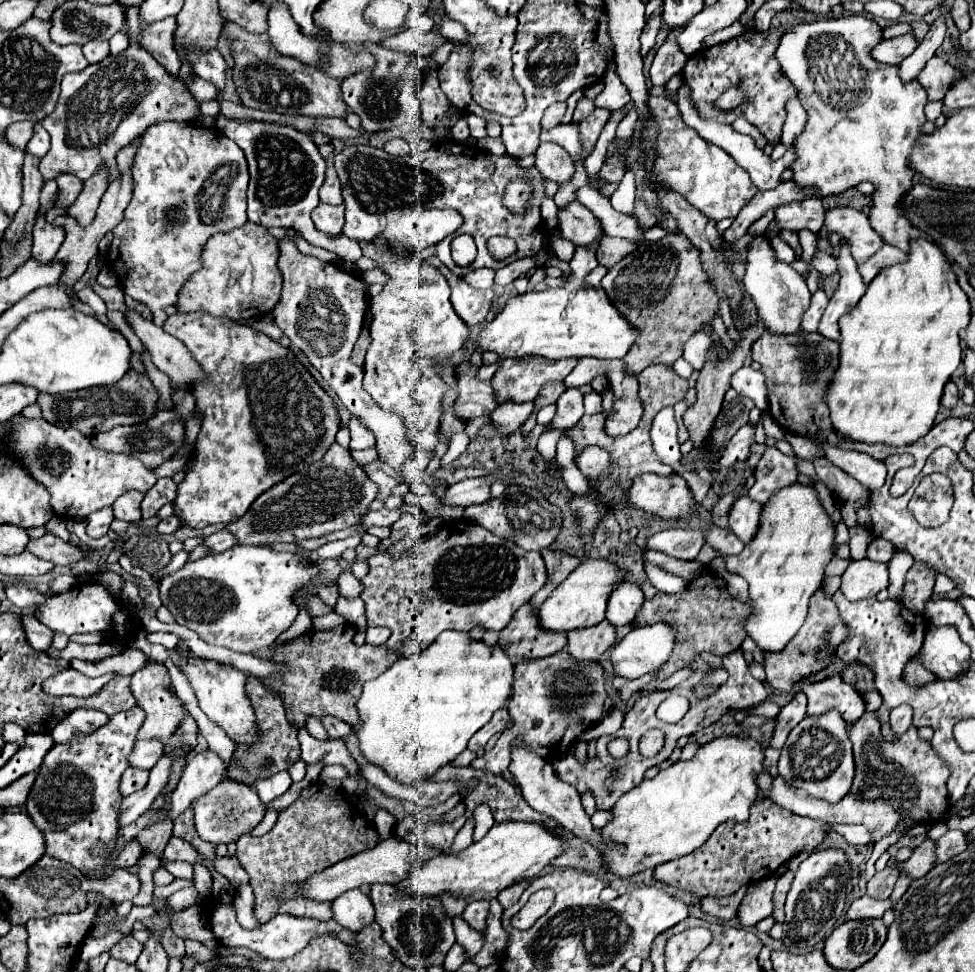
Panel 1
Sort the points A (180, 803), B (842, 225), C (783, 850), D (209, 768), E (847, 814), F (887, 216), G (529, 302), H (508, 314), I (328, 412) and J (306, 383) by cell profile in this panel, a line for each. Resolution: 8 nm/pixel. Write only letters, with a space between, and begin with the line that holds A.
A D
B
C
E
F
G H
I J

